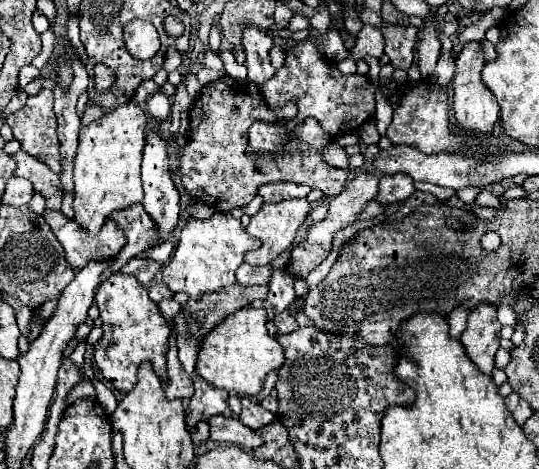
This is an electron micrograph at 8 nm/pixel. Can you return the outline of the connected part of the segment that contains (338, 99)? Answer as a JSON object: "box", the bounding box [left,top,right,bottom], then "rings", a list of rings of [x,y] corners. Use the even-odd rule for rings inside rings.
{"box":[260,40,376,136],"rings":[[[308,40],[298,44],[294,50],[290,50],[282,70],[276,70],[274,74],[276,76],[272,76],[260,88],[270,108],[276,108],[276,106],[282,106],[284,102],[294,100],[298,104],[300,118],[306,118],[306,116],[316,118],[320,126],[332,136],[356,130],[364,122],[374,120],[376,88],[372,86],[372,82],[358,74],[352,74],[352,76],[340,74],[338,68],[334,64],[330,66],[318,54],[316,46]]]}

